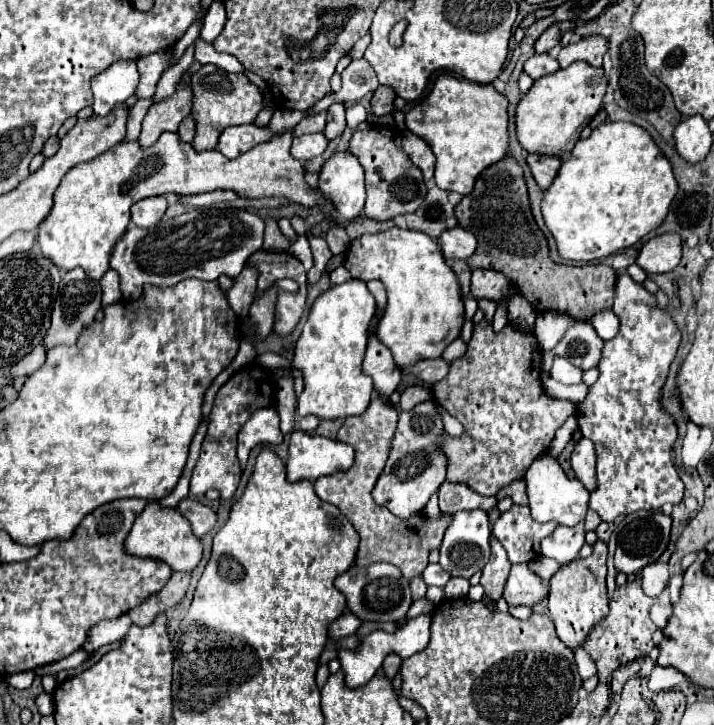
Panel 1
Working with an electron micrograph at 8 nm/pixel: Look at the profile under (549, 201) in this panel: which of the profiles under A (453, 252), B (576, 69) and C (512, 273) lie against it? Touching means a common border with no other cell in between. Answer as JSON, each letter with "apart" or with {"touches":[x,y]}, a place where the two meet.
{"A":"apart","B":{"touches":[571,149]},"C":{"touches":[596,262]}}

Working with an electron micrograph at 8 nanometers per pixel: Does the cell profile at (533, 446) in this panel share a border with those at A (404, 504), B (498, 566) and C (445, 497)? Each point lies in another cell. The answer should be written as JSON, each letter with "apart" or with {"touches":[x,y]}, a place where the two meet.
{"A":{"touches":[443,454]},"B":"apart","C":{"touches":[469,488]}}

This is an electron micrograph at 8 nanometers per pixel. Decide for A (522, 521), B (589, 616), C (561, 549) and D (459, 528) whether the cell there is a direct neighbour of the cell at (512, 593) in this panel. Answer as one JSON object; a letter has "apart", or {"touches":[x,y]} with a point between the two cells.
{"A":{"touches":[519,562]},"B":{"touches":[548,591]},"C":"apart","D":"apart"}

